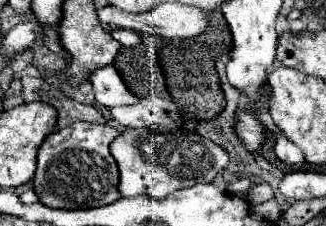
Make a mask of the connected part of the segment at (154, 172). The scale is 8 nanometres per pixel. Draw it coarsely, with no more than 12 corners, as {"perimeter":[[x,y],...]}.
{"perimeter":[[183,127],[123,129],[123,197],[211,183],[223,147]]}

